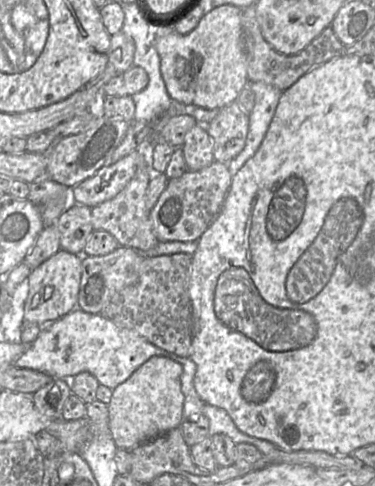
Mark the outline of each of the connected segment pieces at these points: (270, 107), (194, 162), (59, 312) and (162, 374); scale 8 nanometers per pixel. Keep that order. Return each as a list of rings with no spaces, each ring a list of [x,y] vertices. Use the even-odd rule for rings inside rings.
[[[248,82],[255,94],[255,104],[249,113],[249,130],[243,150],[227,165],[234,176],[260,147],[275,114],[282,91],[264,82]]]
[[[197,123],[186,133],[181,148],[188,170],[200,170],[214,161],[213,141],[203,124]]]
[[[60,249],[38,267],[31,270],[29,293],[24,306],[24,325],[38,323],[46,326],[77,307],[82,273],[82,255]]]
[[[153,356],[137,368],[123,383],[112,390],[108,406],[108,425],[118,449],[131,451],[180,426],[184,395],[181,391],[180,363],[163,356]]]

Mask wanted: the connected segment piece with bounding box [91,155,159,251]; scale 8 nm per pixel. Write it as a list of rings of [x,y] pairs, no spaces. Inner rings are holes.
[[[140,155],[135,174],[125,188],[114,198],[91,208],[94,230],[108,231],[117,240],[119,246],[131,247],[138,251],[148,251],[157,245],[159,240],[153,231],[151,210],[146,207],[146,192],[150,180],[148,167],[143,155]]]

